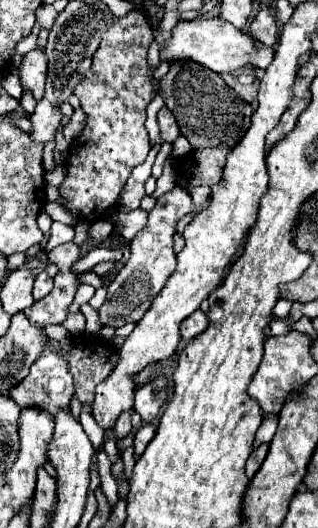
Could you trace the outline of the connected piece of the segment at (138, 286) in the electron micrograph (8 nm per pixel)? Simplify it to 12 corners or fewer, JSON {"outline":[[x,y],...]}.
{"outline":[[181,187],[157,199],[107,287],[101,325],[145,315],[175,265],[177,221],[200,213]]}

